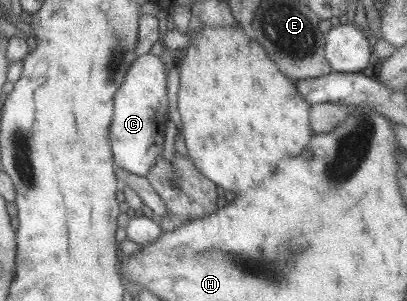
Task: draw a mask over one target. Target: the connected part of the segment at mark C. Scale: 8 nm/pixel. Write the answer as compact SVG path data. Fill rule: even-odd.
M147 52L129 65L123 83L113 95L113 117L109 125L109 145L115 167L145 176L161 155L167 121L167 69L159 56Z

